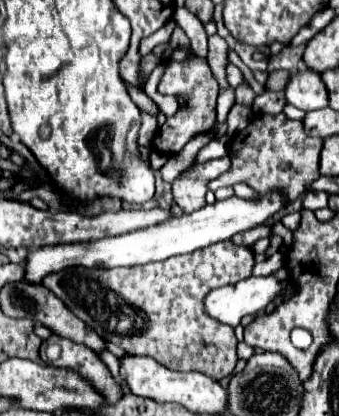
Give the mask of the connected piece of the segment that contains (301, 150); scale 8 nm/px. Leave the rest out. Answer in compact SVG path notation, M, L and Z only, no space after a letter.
M284 113L254 115L250 125L244 131L236 133L232 141L240 141L239 144L232 145L228 153L232 159L232 167L228 173L208 183L210 191L216 191L220 187L230 187L236 183L246 183L260 195L266 195L270 191L280 191L282 195L288 197L286 203L292 203L302 193L308 191L312 181L320 177L318 157L322 149L322 139L308 137L304 133L302 121L290 121Z

